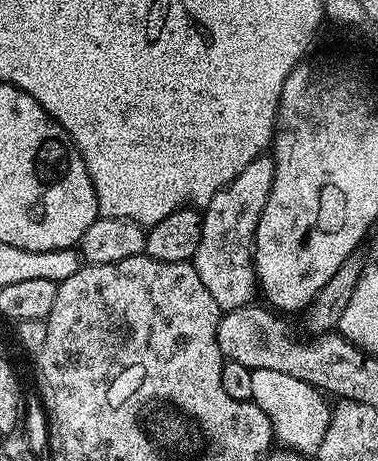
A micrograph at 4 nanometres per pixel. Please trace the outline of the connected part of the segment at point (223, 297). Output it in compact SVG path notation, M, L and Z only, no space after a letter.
M270 154L259 156L241 173L222 187L216 195L202 208L201 245L197 245L194 265L197 277L205 284L205 289L217 301L220 312L226 313L238 307L248 306L257 295L257 276L253 248L255 230L263 216L269 193L275 180L275 161Z

